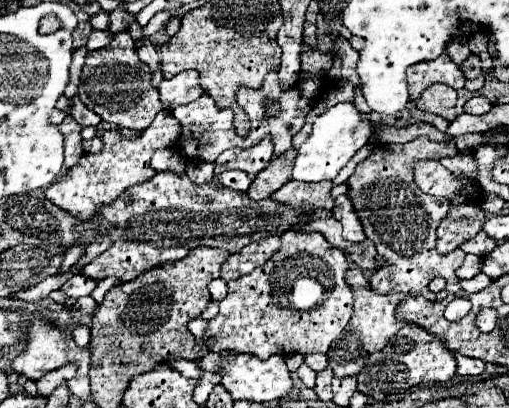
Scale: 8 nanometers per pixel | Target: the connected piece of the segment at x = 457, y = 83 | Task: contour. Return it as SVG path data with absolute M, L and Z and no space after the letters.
M442 53L436 61L416 63L414 67L408 67L408 93L410 101L416 101L422 91L434 83L444 83L452 89L464 87L464 75L462 71L448 59L446 53Z

